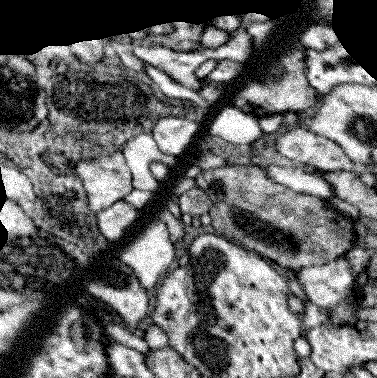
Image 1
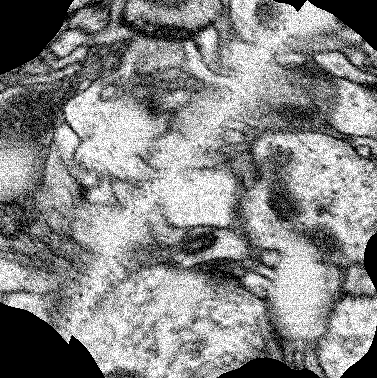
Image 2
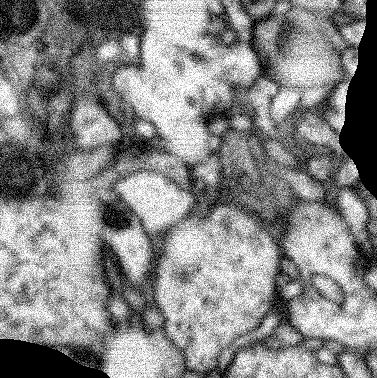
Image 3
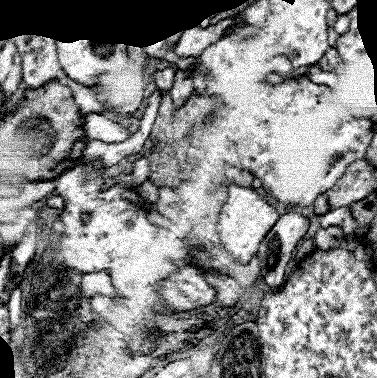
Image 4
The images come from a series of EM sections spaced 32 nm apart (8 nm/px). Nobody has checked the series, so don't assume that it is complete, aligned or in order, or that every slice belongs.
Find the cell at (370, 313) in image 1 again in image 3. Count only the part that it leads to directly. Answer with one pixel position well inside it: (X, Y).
(374, 278)

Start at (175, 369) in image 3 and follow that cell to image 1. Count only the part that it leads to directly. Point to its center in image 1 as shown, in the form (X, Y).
(181, 377)

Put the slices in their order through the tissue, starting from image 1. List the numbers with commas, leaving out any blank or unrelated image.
1, 2, 4, 3

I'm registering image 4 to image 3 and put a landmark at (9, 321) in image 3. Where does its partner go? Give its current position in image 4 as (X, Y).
(369, 348)

